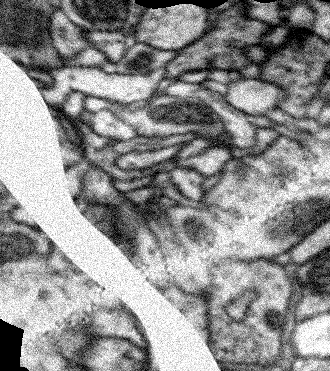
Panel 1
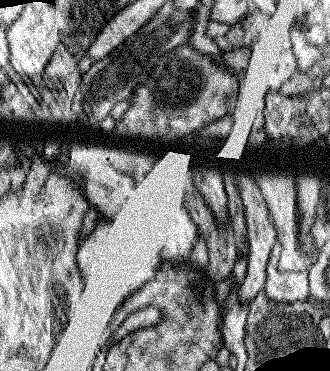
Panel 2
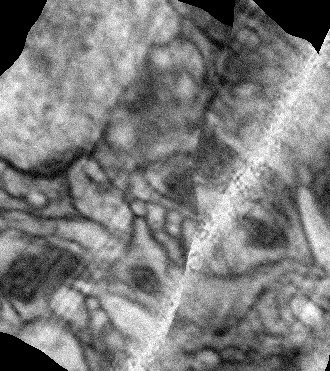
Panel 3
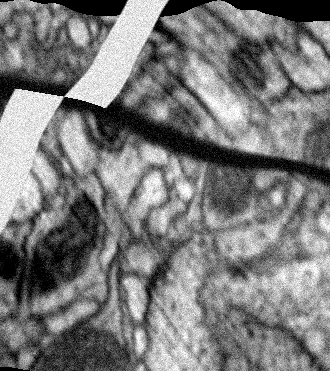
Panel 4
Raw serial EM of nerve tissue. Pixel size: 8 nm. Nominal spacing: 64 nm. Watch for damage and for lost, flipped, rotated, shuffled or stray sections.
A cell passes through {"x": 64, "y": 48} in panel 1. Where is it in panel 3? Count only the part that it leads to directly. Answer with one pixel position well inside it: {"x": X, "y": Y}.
{"x": 38, "y": 227}

